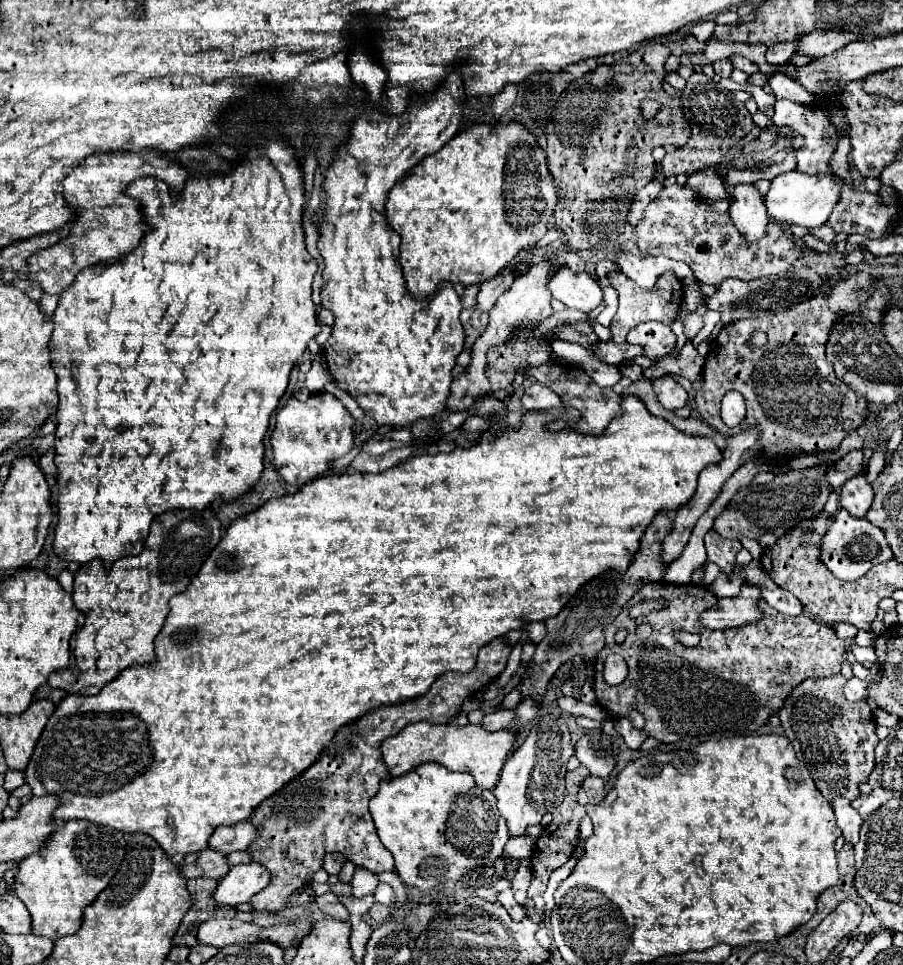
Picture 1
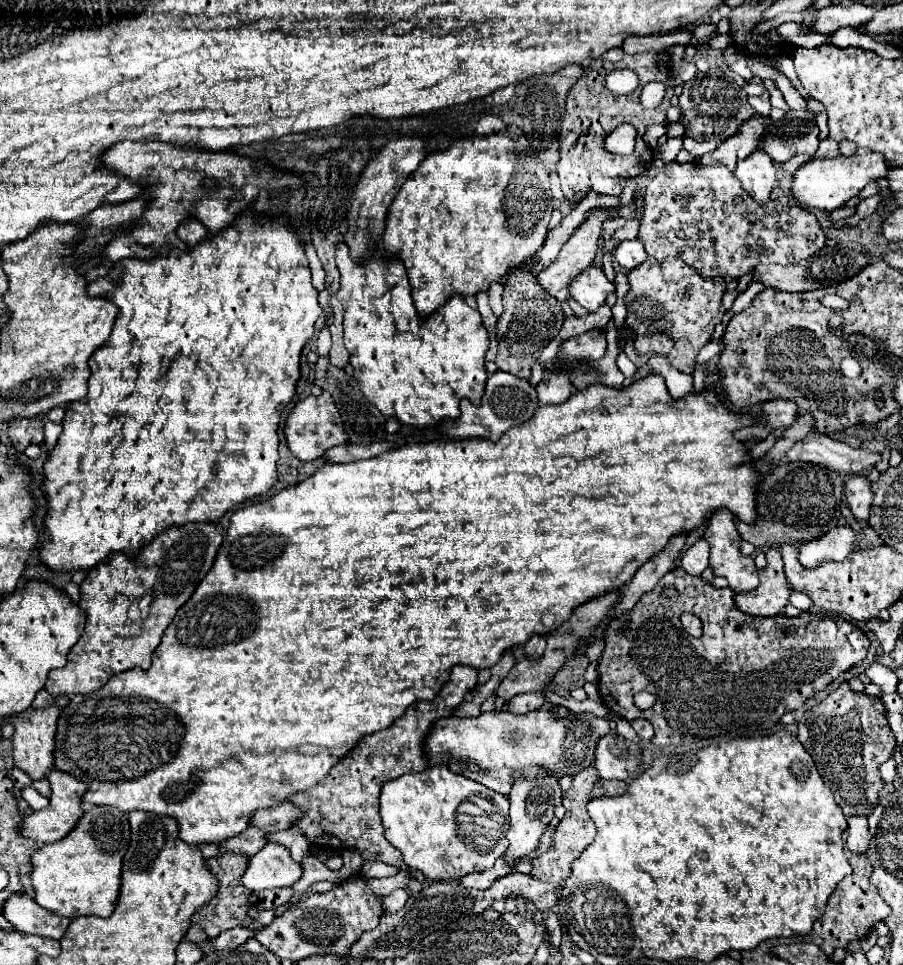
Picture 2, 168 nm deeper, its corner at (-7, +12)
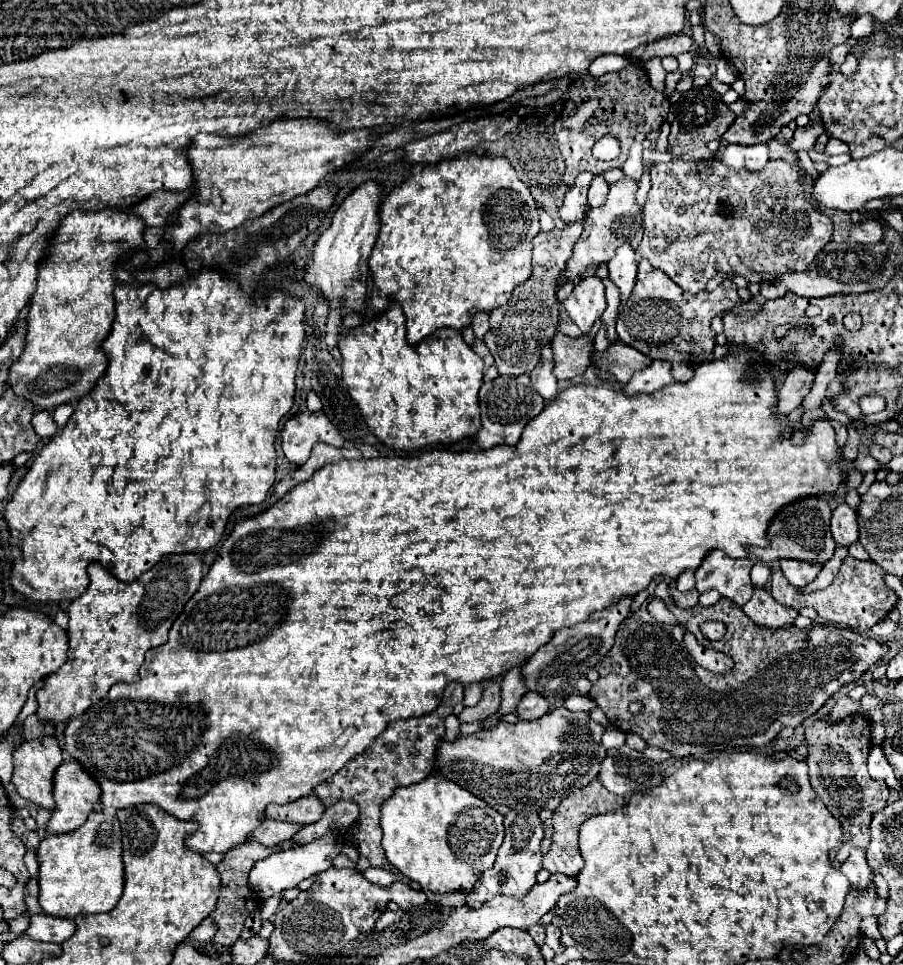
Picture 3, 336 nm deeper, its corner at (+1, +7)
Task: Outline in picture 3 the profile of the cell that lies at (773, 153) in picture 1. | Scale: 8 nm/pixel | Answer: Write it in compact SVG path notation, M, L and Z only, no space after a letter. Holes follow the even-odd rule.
M811 123L805 127L797 127L793 137L785 143L789 151L799 153L799 151L811 151L815 147L817 137L823 133L823 123Z

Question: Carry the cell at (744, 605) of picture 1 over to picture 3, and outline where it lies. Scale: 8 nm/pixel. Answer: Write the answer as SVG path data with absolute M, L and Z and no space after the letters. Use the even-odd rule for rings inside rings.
M755 587L753 597L741 609L751 621L755 621L761 627L769 627L769 629L791 625L793 619L797 617L797 611L777 603L771 597L771 591L767 587Z

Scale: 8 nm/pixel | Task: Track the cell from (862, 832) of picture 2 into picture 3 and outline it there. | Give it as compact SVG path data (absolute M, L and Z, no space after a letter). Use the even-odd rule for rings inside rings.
M853 849L849 853L849 859L845 863L841 863L841 871L843 871L843 875L847 875L853 889L865 889L873 879L863 849Z

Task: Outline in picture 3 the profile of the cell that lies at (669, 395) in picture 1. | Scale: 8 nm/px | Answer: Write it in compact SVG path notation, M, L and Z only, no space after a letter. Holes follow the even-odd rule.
M653 361L647 369L635 373L631 377L631 381L627 383L625 387L625 393L627 395L633 395L633 393L653 393L665 385L671 385L675 383L673 379L673 373L671 373L671 363L669 361Z

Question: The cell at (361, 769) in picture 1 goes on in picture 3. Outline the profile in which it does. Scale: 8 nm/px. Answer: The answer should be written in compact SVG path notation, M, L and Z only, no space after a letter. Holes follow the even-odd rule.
M451 681L441 699L441 707L433 713L411 717L411 719L399 719L387 725L385 733L379 735L369 749L365 749L361 755L356 756L340 769L329 781L317 785L313 789L313 795L325 805L331 807L337 801L355 801L359 805L359 817L353 823L355 829L355 847L359 851L359 857L369 859L371 867L381 867L397 875L397 869L387 861L383 847L381 847L381 827L379 827L379 805L391 797L391 793L401 785L411 785L423 781L435 765L435 747L439 739L445 733L443 717L447 713L453 713L453 707L463 701L463 685L459 681ZM449 705L449 711L447 707Z

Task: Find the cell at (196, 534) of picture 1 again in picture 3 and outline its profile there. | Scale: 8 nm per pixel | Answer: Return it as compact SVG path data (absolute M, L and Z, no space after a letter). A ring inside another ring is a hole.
M171 553L165 555L163 561L155 563L149 571L139 575L131 583L119 581L113 573L109 573L99 561L89 563L89 587L87 591L69 603L69 653L67 661L53 675L45 677L43 687L37 691L37 717L41 721L65 723L67 717L75 717L83 713L89 705L103 699L111 685L115 683L131 683L139 679L139 667L143 665L145 653L157 645L167 641L167 631L171 629L175 617L183 611L183 605L195 595L199 583L203 579L203 559L195 553Z

